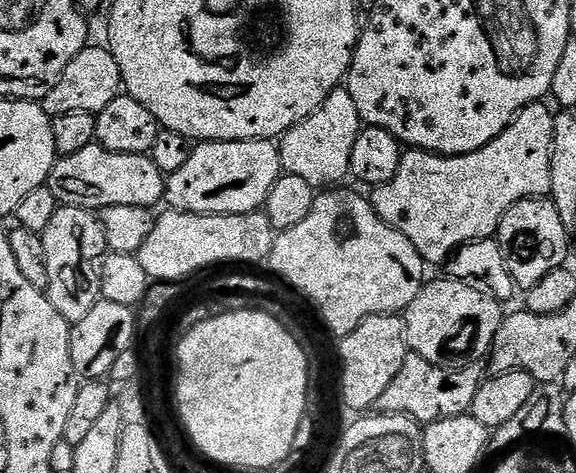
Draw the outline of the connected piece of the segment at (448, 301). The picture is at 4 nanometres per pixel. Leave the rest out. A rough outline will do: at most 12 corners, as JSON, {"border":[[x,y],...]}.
{"border":[[441,276],[403,311],[409,351],[439,363],[476,325],[484,352],[506,317],[491,294]]}

